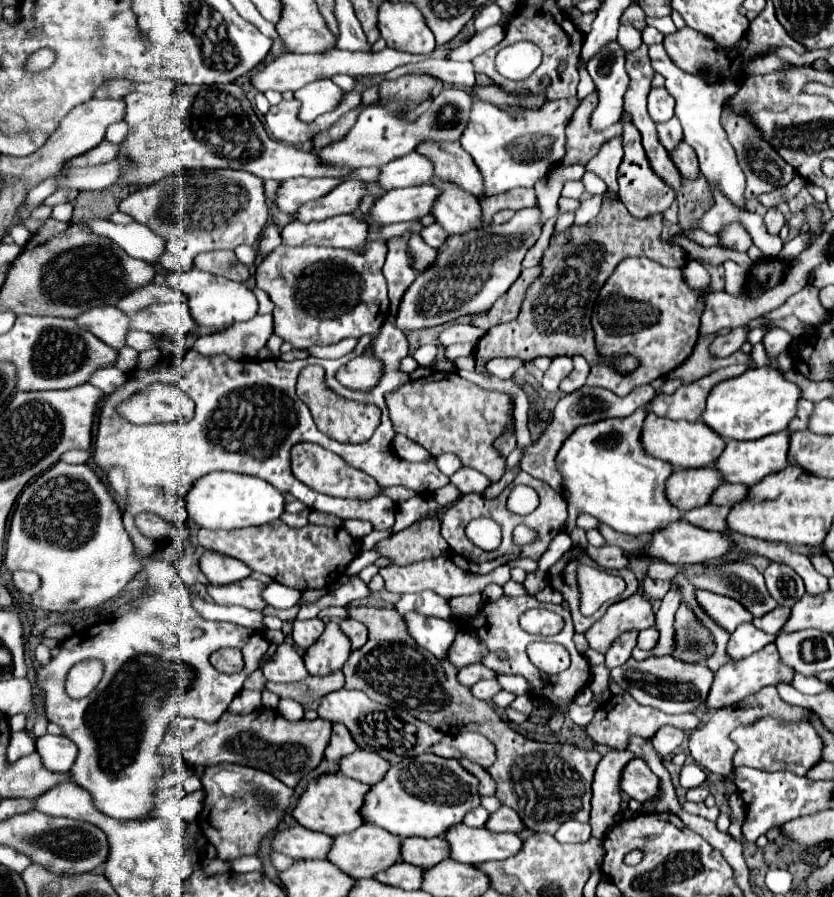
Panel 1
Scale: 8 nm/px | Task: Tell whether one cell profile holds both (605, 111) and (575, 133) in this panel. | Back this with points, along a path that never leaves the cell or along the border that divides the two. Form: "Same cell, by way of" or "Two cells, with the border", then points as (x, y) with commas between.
Two cells, with the border (595, 93), (597, 103), (595, 103), (595, 108), (589, 121), (591, 129), (601, 132), (623, 120)

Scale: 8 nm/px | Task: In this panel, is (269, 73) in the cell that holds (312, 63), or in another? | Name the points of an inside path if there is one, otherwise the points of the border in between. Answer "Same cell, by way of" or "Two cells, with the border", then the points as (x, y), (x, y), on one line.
Same cell, by way of (276, 69)

